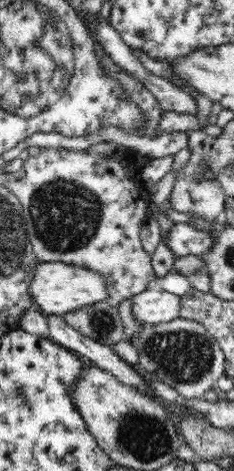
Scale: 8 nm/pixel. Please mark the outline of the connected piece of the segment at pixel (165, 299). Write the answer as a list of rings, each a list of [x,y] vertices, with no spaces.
[[[163,289],[134,295],[132,303],[132,313],[143,326],[171,322],[181,317],[180,297]]]

